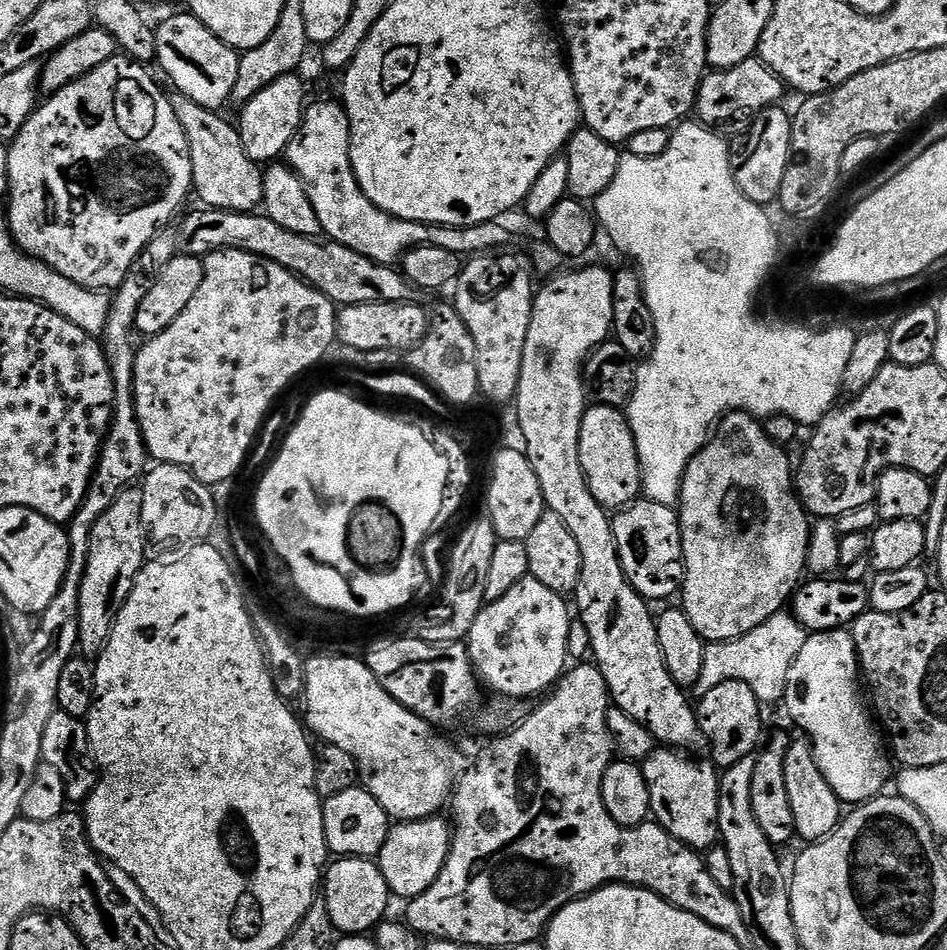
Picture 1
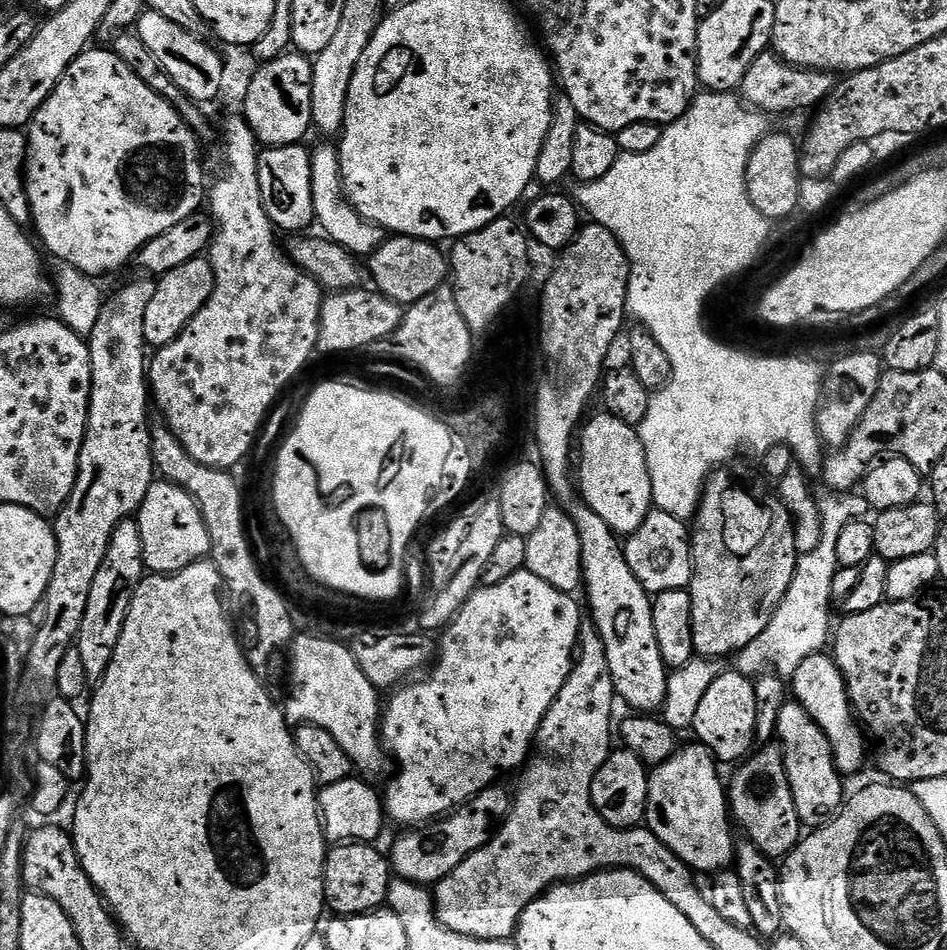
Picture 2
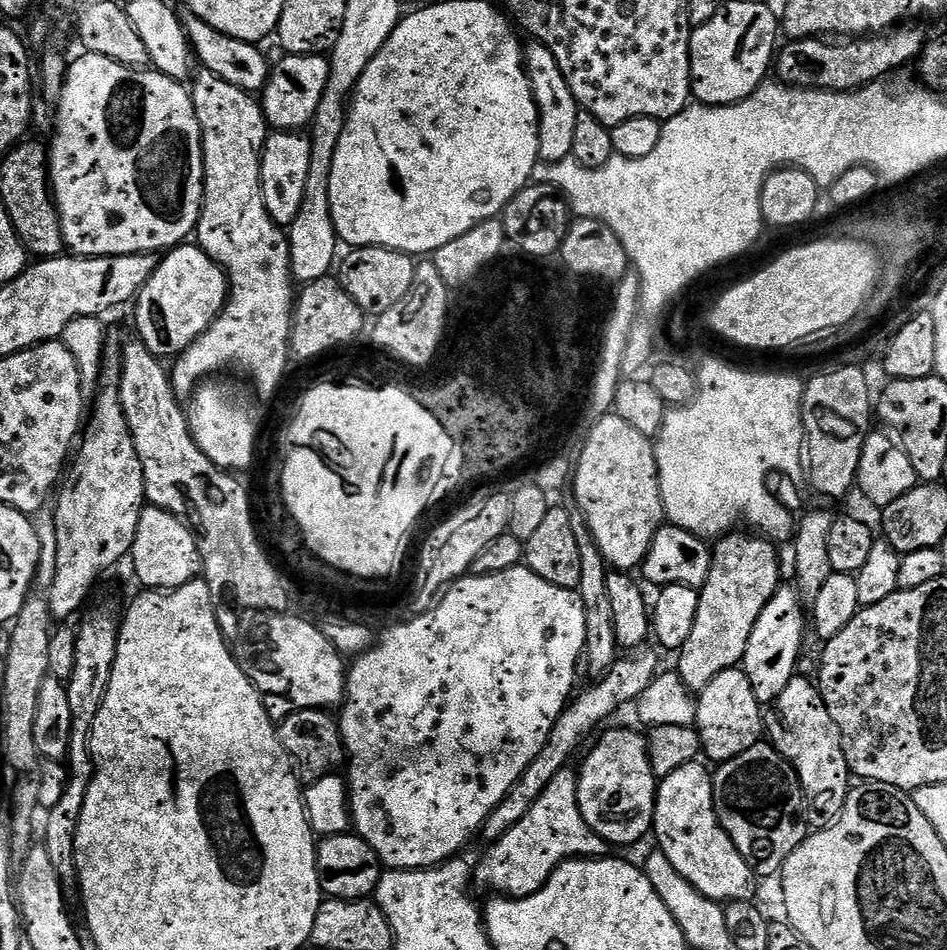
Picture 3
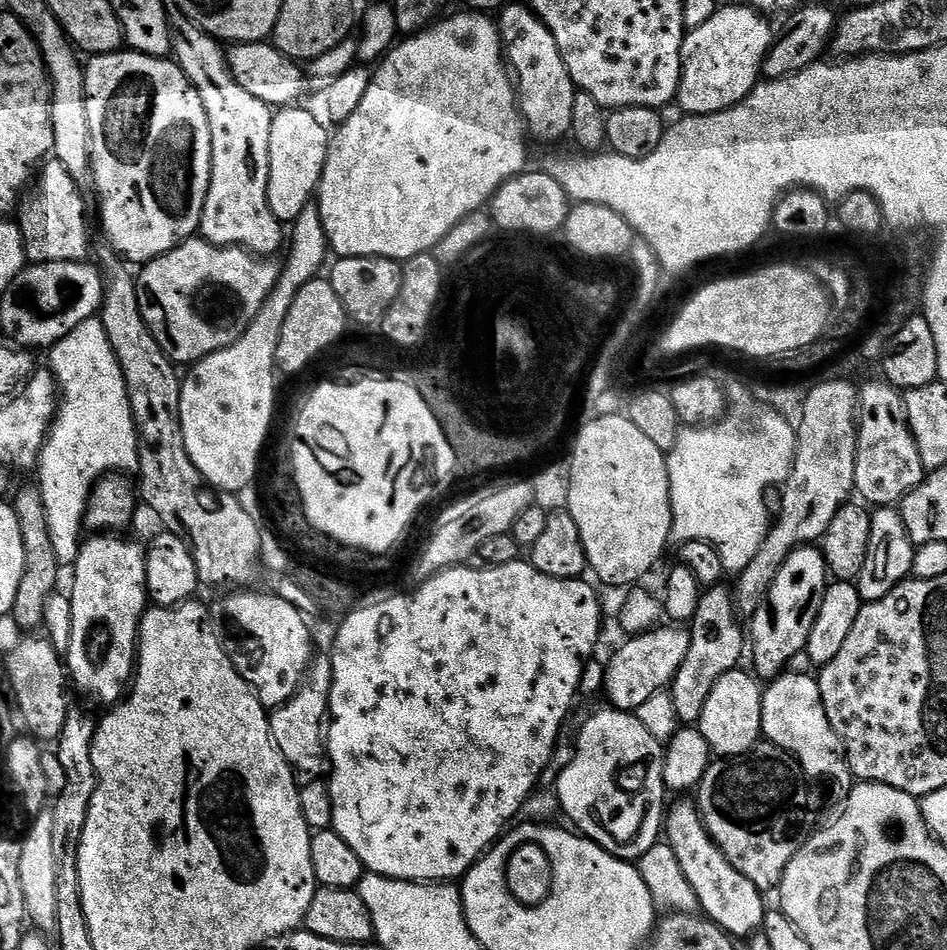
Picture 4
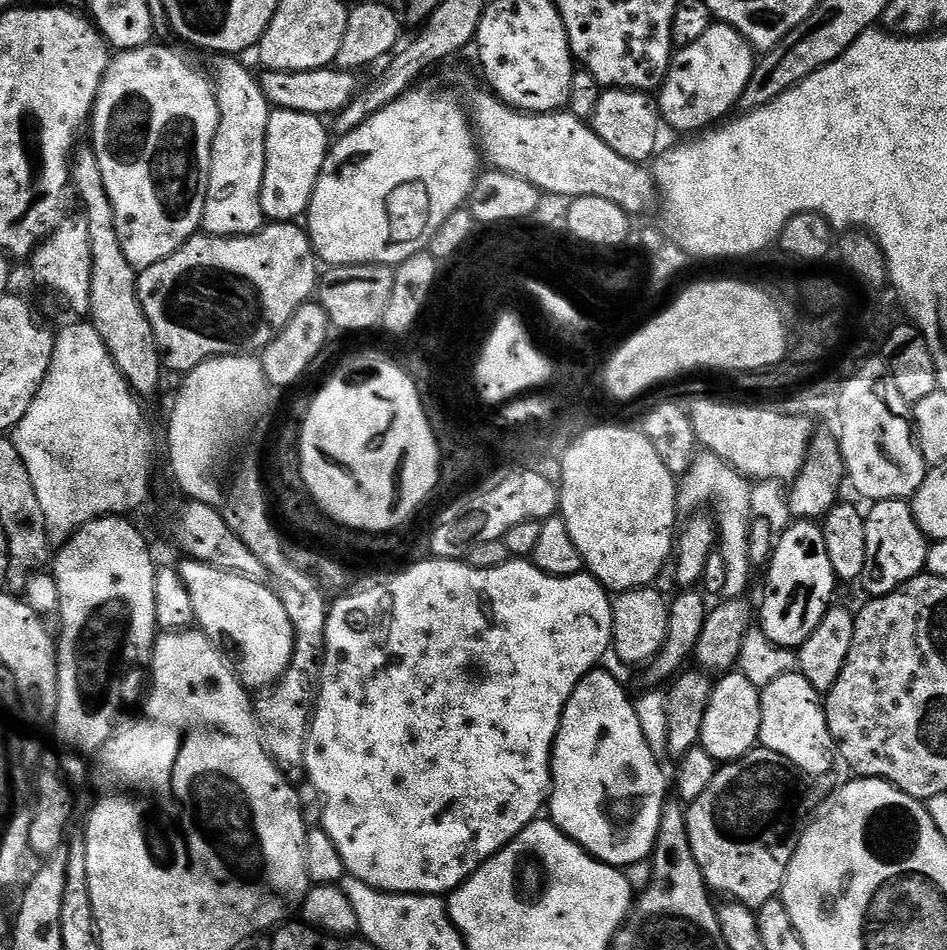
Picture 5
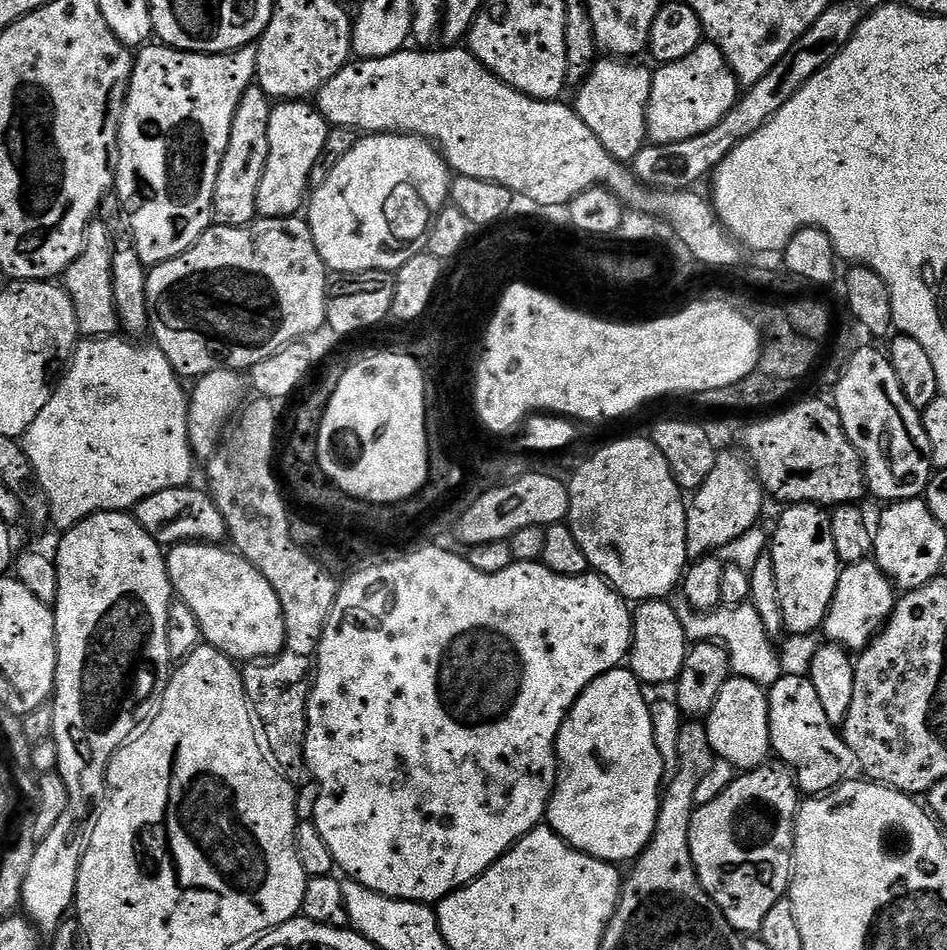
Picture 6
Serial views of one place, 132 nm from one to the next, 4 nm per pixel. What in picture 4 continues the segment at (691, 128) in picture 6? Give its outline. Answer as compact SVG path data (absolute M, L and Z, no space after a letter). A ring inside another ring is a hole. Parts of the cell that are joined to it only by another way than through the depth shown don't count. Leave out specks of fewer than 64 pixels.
M732 4L729 8L717 7L714 18L710 18L710 22L691 29L685 35L678 97L681 113L690 116L709 116L715 112L733 108L735 104L742 102L750 95L761 79L764 59L770 51L774 39L774 28L772 32L771 26L767 23L771 24L755 8L751 6L743 8L740 4Z

